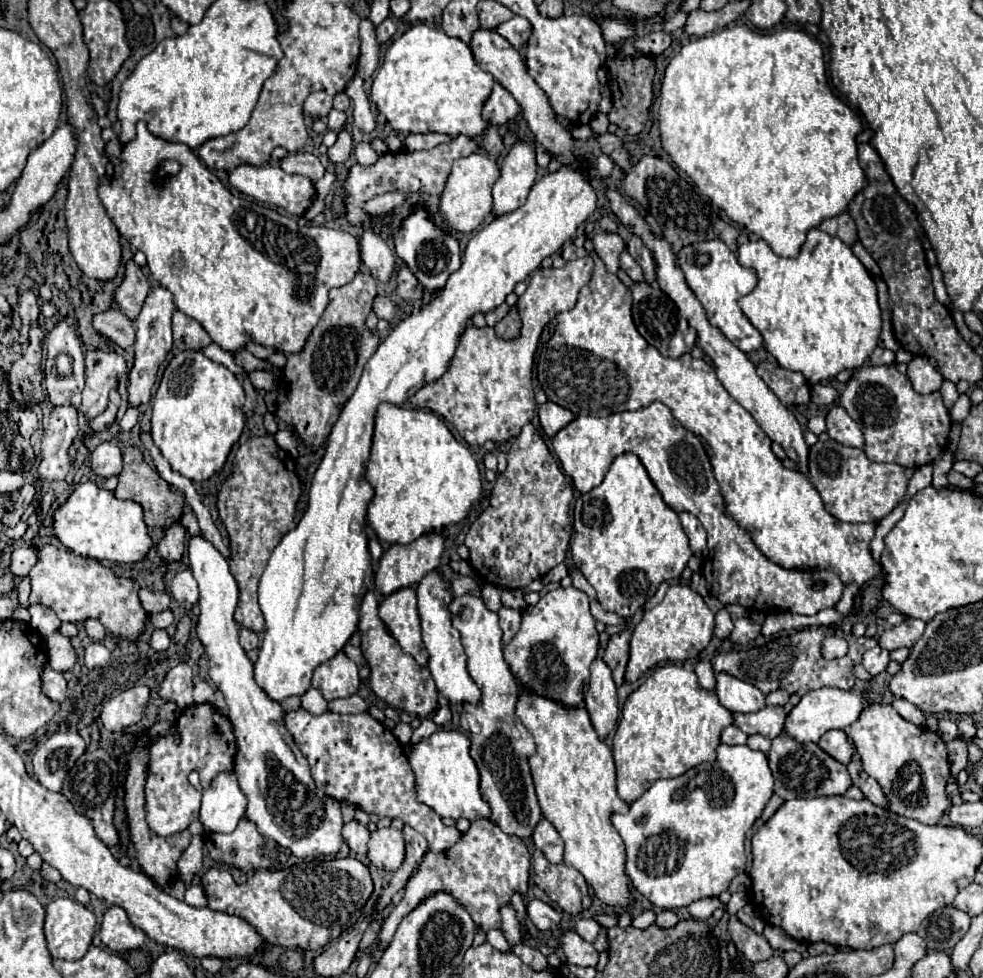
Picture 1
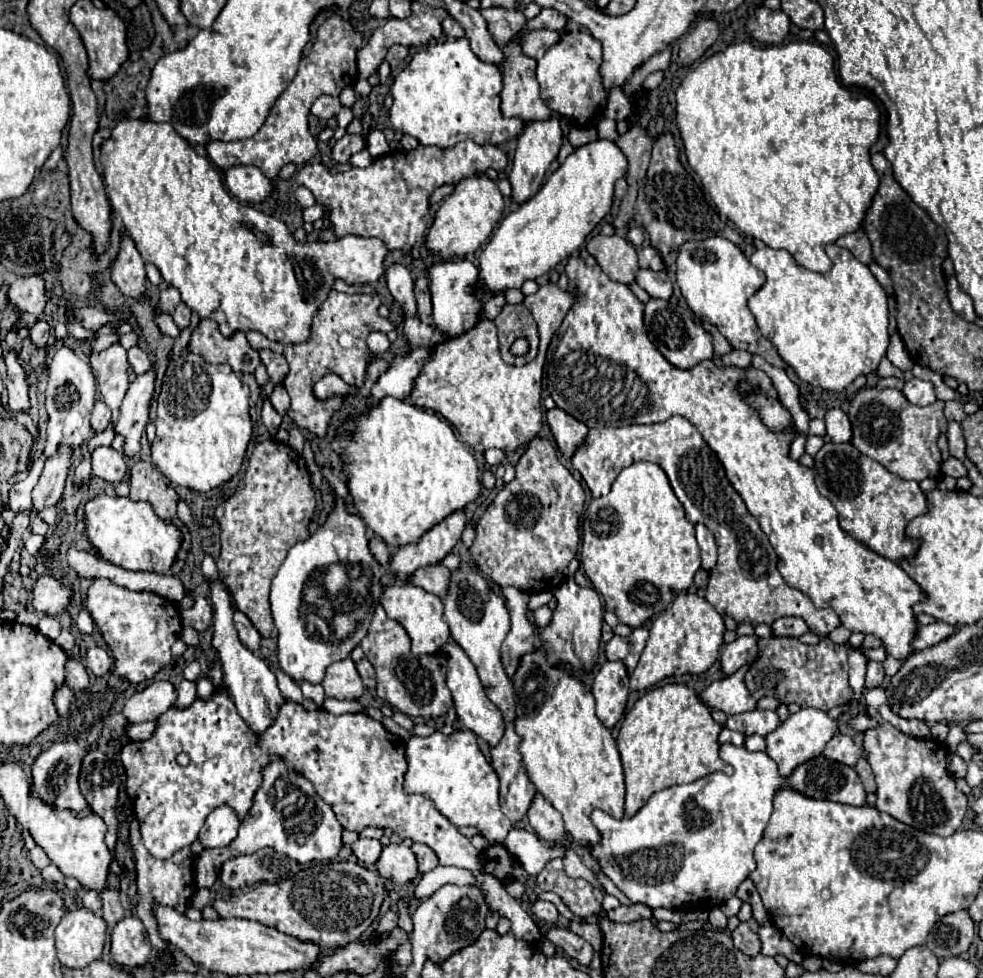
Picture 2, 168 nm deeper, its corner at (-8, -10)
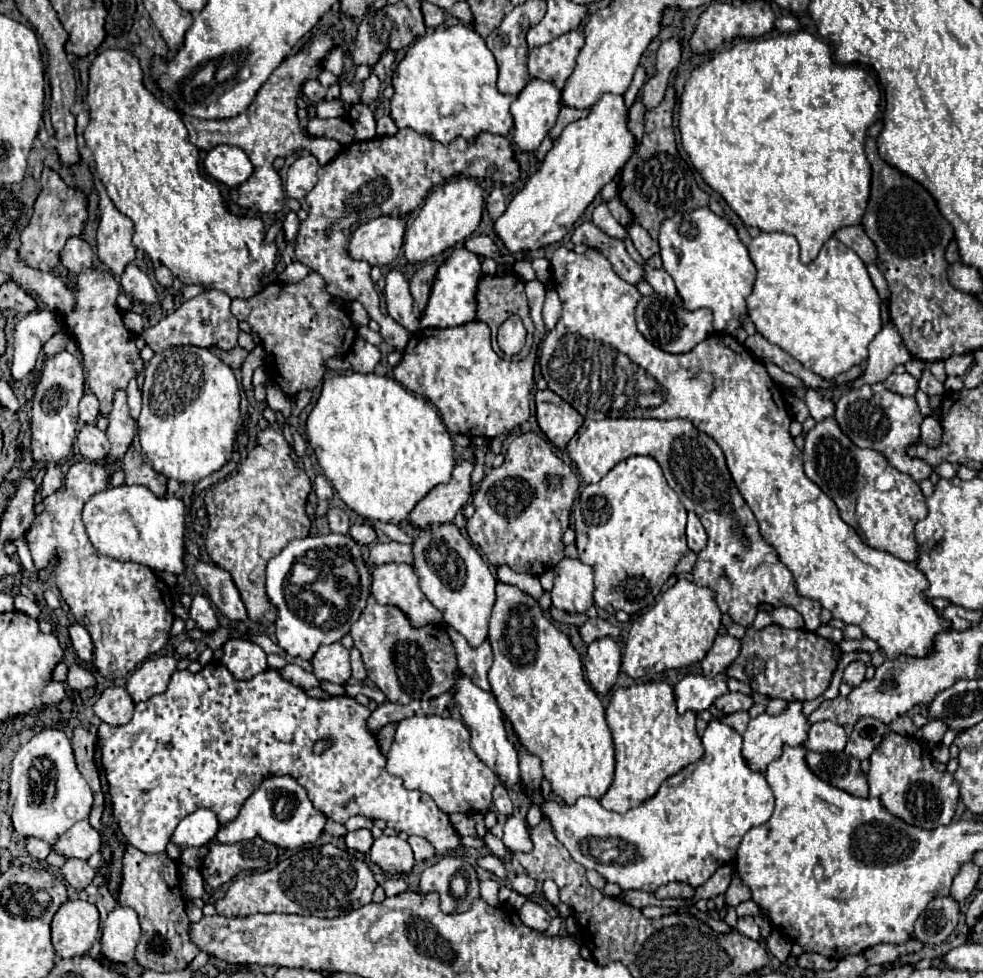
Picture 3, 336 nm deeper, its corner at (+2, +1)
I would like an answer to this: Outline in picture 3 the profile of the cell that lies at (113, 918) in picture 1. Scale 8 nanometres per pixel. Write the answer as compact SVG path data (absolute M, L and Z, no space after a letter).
M116 906L102 924L102 954L112 962L130 962L140 940L140 922L132 908Z

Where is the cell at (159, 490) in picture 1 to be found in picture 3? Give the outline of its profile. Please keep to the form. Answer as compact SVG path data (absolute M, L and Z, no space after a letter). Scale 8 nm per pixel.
M130 446L126 456L122 458L122 470L126 474L126 484L128 486L142 484L158 498L166 496L166 482L168 482L168 478L162 476L160 472L156 472L150 464L146 464L142 454L134 446Z

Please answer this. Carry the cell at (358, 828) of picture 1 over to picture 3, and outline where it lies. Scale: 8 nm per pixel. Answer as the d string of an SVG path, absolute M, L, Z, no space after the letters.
M356 830L356 832L348 832L344 840L346 840L346 846L348 846L348 848L358 850L358 852L362 852L362 854L368 854L368 852L370 852L370 848L372 848L372 842L374 842L374 838L372 838L370 830Z

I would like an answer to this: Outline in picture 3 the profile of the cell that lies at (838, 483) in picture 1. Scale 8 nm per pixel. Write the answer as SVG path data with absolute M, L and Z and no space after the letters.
M836 420L818 422L806 434L804 472L826 496L834 500L840 510L840 518L852 526L868 546L890 552L906 562L916 560L914 526L926 518L926 498L908 474L892 468L880 452L862 450L852 444Z

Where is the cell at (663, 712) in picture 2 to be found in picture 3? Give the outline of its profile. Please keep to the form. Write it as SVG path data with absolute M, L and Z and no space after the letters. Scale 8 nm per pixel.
M646 682L630 688L618 688L606 708L615 749L615 772L608 794L600 800L606 810L628 812L640 802L652 798L660 782L696 762L704 754L702 740L696 732L696 712L684 716L676 712L674 688L668 682Z

